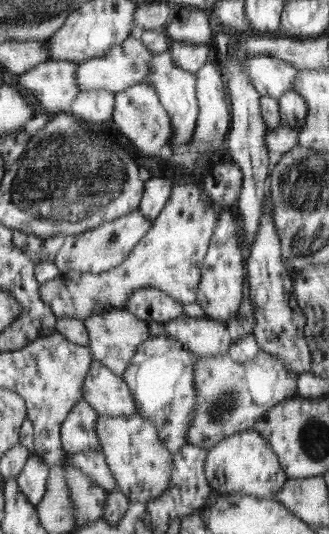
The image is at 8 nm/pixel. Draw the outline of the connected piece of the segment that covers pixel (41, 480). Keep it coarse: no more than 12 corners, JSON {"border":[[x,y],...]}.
{"border":[[34,453],[16,475],[35,506],[45,495],[49,465]]}

